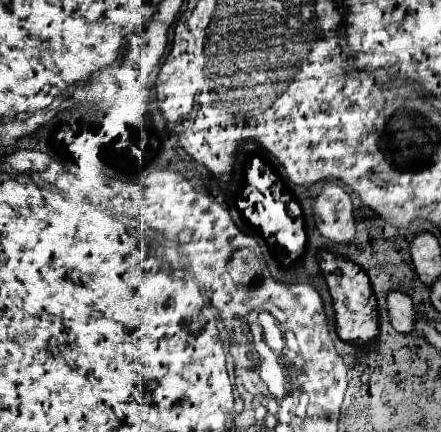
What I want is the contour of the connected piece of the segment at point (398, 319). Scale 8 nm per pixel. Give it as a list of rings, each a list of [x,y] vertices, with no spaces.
[[[387,291],[387,313],[391,319],[391,325],[401,331],[401,333],[409,333],[411,331],[411,323],[417,315],[417,309],[413,307],[411,299],[401,293],[401,291]]]

